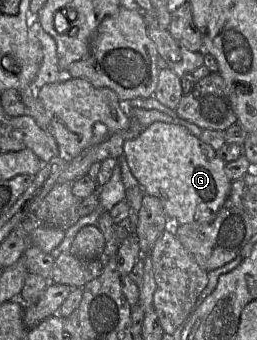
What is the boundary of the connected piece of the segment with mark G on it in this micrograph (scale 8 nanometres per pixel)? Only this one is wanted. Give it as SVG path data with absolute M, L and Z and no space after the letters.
M154 122L122 146L127 166L145 194L159 199L173 224L209 223L224 204L231 187L225 163L215 150L176 123Z

